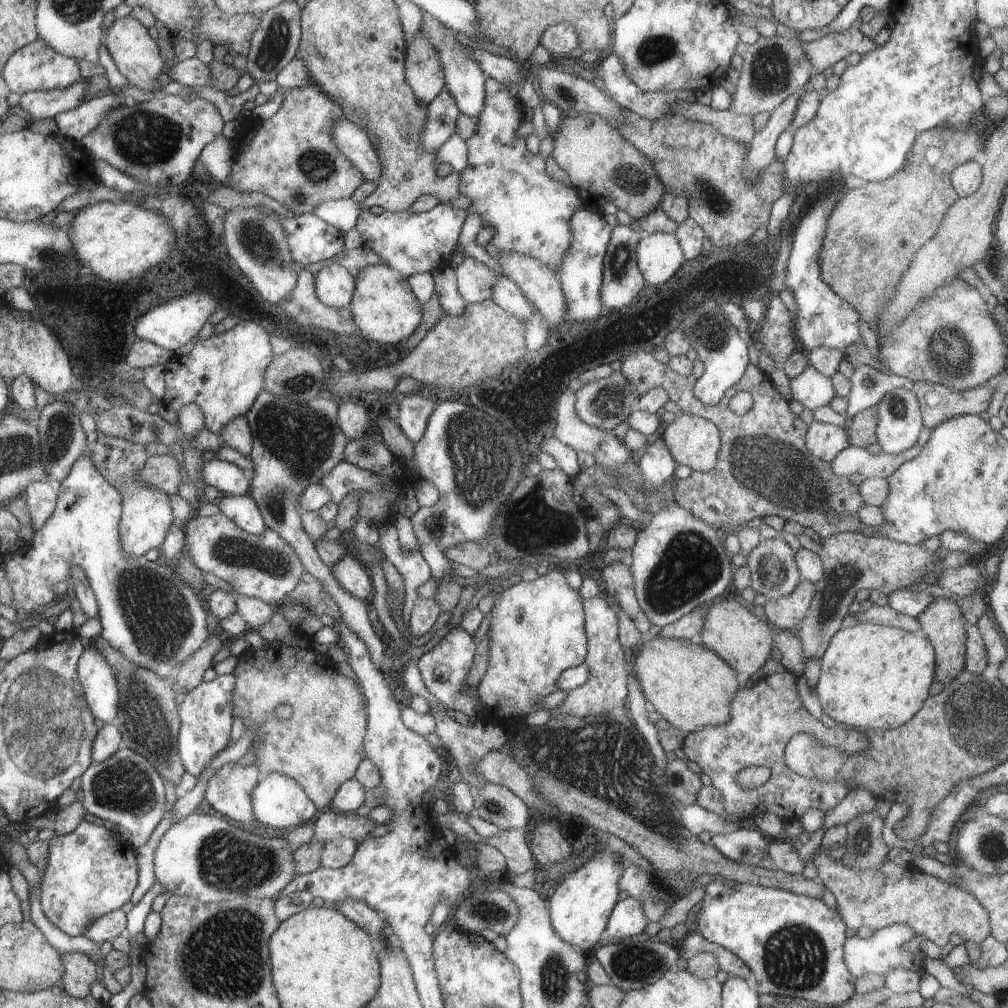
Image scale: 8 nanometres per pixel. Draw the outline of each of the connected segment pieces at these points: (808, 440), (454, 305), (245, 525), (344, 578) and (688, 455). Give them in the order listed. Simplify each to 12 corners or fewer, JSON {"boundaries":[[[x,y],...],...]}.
{"boundaries":[[[812,422],[805,446],[831,462],[849,446],[846,430]],[[455,270],[431,273],[438,302],[450,316],[462,316],[468,303],[457,288]],[[249,494],[226,495],[218,508],[254,536],[266,530]],[[353,554],[330,566],[338,584],[360,600],[374,594],[371,576]],[[682,413],[659,435],[677,465],[716,467],[721,435]]]}

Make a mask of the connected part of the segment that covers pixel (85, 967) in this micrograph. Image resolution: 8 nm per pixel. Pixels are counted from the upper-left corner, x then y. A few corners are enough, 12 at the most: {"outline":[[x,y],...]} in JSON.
{"outline":[[62,954],[66,971],[60,985],[72,997],[86,998],[101,981],[88,955]]}

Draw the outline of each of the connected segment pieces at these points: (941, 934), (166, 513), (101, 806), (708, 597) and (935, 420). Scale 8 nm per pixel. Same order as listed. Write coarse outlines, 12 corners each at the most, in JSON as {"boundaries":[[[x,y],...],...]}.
{"boundaries":[[[813,857],[850,930],[904,924],[940,947],[978,946],[987,911],[968,892],[888,857],[854,870]],[[98,433],[95,468],[123,496],[120,532],[128,556],[167,539],[172,496],[136,480],[148,454]],[[122,746],[81,777],[86,813],[144,846],[165,781]],[[676,502],[631,551],[642,612],[662,629],[731,591],[718,530]],[[917,381],[923,426],[950,418],[986,412],[987,386],[956,391]]]}

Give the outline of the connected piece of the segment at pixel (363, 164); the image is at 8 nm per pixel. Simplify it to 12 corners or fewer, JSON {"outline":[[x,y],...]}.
{"outline":[[344,118],[332,136],[365,182],[382,176],[367,132]]}

